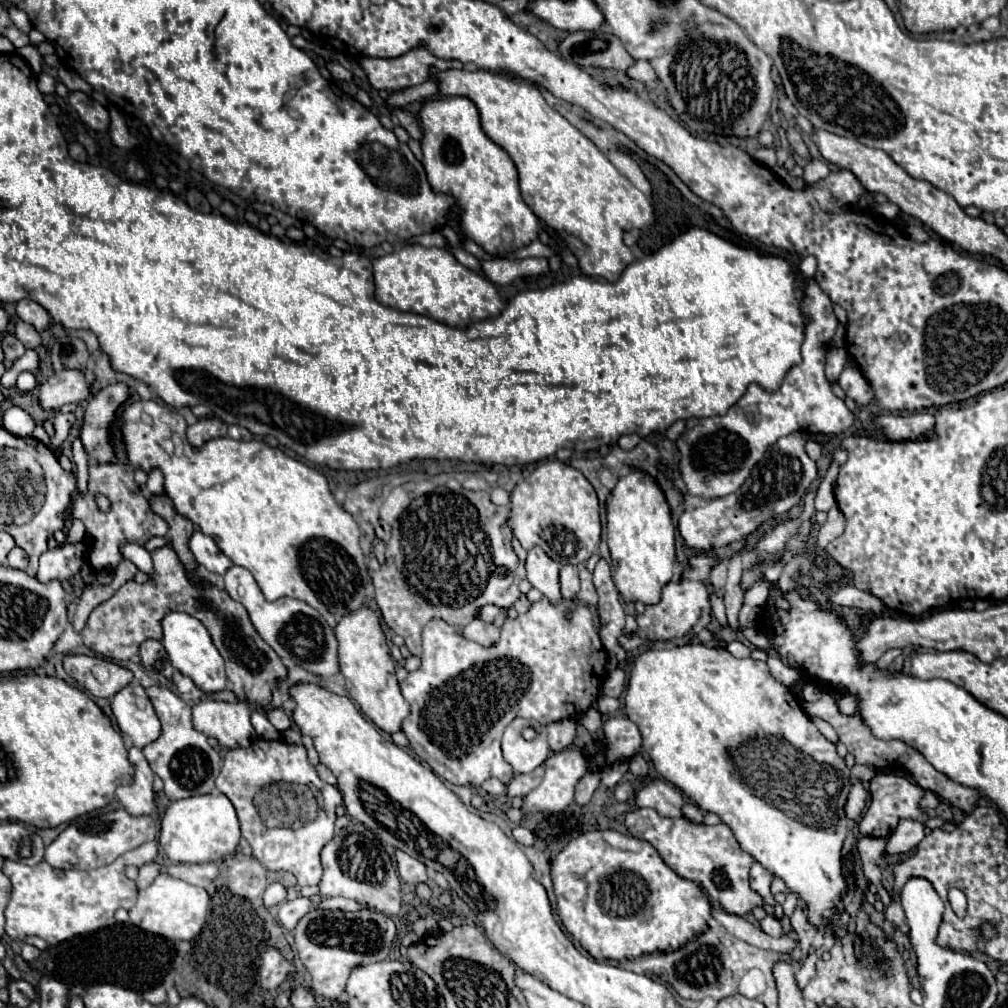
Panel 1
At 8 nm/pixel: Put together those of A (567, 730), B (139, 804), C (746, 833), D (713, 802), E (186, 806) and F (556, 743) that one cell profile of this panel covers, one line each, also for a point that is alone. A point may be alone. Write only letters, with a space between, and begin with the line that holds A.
A F
B
C D
E

